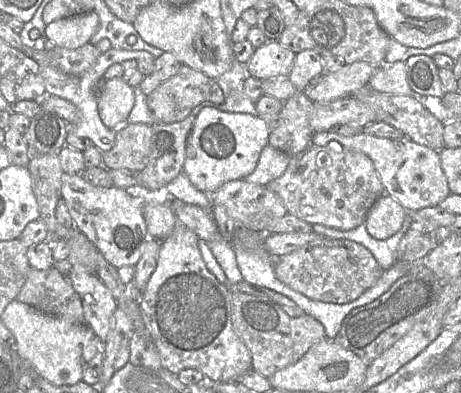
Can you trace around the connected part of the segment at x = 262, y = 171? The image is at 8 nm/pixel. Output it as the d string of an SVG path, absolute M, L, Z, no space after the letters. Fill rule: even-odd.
M267 144L260 153L254 171L244 180L258 185L267 185L284 173L290 158L290 155Z

